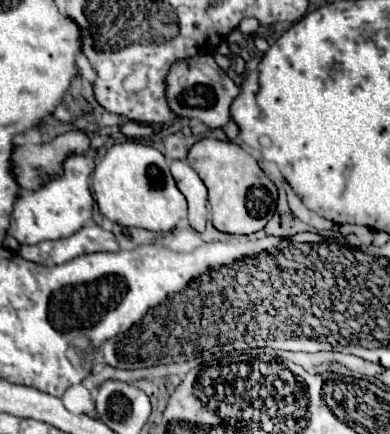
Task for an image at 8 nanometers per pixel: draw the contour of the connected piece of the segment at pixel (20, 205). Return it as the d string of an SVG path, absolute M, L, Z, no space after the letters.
M69 154L63 160L63 174L47 180L35 192L21 192L17 196L9 234L19 244L39 244L43 240L59 240L75 234L85 222L91 220L93 196L89 190L89 178L93 174L93 168L93 154Z

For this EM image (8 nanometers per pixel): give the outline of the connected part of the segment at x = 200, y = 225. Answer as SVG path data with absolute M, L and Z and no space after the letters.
M183 160L171 162L171 174L175 178L177 188L189 202L189 224L197 232L205 232L207 222L207 188L199 174Z

